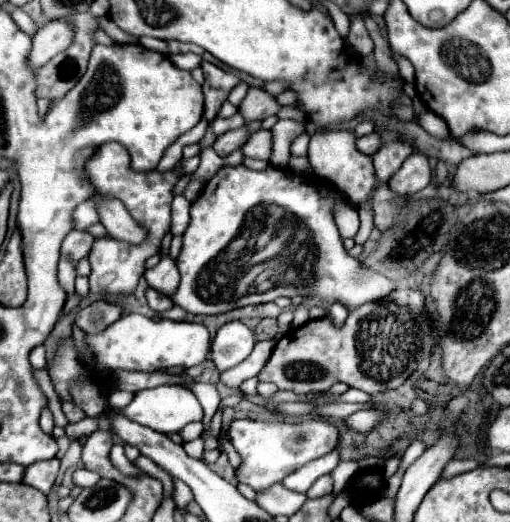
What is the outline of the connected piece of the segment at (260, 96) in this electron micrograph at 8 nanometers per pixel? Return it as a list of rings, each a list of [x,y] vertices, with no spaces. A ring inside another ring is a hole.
[[[250,87],[248,95],[244,97],[238,109],[246,121],[262,121],[270,115],[276,115],[282,109],[282,105],[276,101],[276,95],[268,93],[266,89]]]

